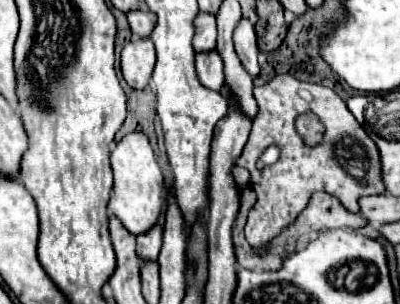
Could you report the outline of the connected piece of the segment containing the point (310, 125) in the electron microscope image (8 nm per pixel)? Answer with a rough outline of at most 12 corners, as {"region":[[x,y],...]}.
{"region":[[315,114],[297,118],[297,132],[307,146],[321,144],[323,122]]}

